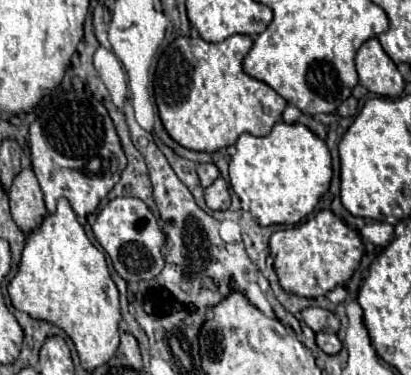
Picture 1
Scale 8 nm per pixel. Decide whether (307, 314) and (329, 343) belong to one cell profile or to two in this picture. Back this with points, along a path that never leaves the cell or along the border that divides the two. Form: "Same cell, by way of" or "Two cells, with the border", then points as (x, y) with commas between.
Two cells, with the border (316, 333), (319, 333), (320, 331), (325, 331), (326, 333), (336, 334)

